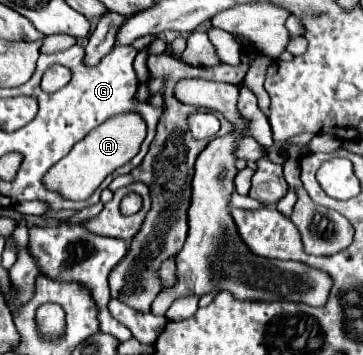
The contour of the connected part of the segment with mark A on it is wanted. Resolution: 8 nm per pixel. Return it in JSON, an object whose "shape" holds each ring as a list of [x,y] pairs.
{"shape":[[[119,114],[93,129],[81,142],[77,142],[71,152],[61,158],[45,176],[45,186],[57,190],[69,200],[87,200],[95,188],[119,166],[127,164],[145,140],[145,122],[139,114]]]}

